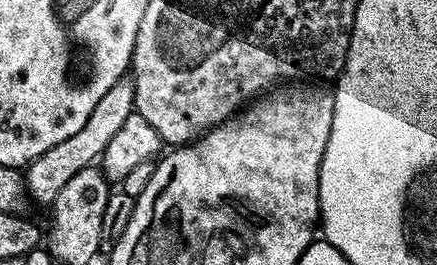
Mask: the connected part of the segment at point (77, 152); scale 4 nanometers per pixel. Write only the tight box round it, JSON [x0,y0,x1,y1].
[26,77,136,208]

